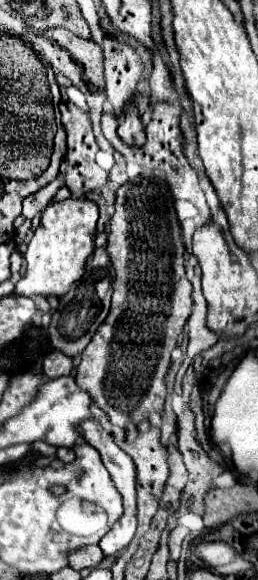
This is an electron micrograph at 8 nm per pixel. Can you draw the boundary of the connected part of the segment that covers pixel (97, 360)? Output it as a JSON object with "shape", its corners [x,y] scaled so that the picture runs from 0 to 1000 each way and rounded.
{"shape":[[[581,305],[535,316],[488,316],[457,326],[450,367],[426,378],[411,429],[450,464],[434,533],[341,598],[318,605],[295,660],[341,674],[357,691],[426,719],[442,733],[481,736],[488,726],[504,726],[519,736],[535,736],[550,726],[581,726],[581,712],[628,712],[636,705],[651,674],[636,653],[659,633],[659,609],[690,595],[744,533],[744,491],[713,467],[721,429],[705,429],[698,416],[698,384],[674,360],[674,340],[636,312]]]}

